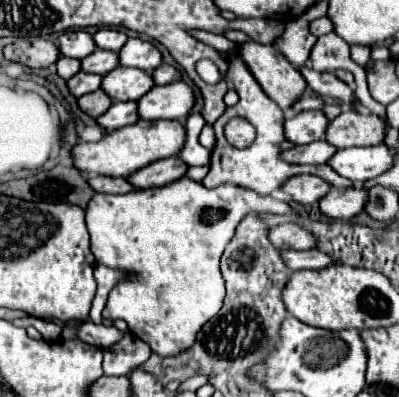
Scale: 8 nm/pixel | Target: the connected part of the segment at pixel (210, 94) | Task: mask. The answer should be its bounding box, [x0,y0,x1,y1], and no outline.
[200,79,228,123]

